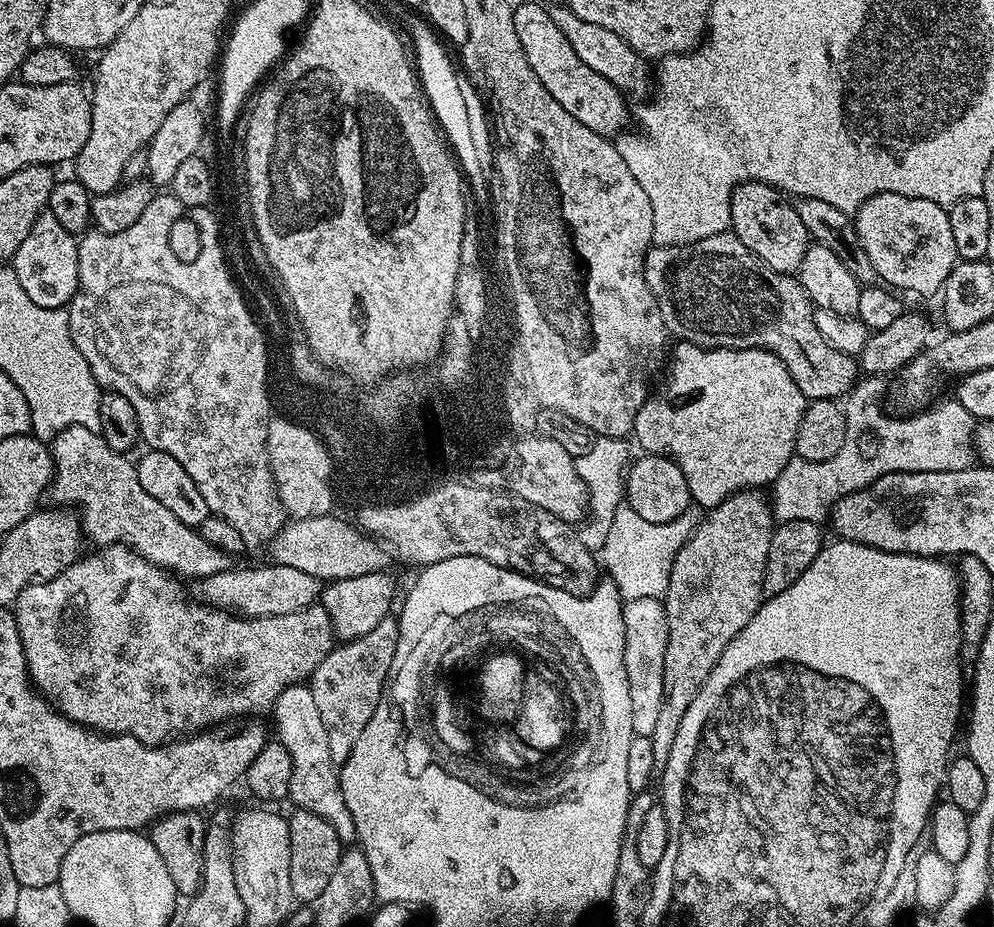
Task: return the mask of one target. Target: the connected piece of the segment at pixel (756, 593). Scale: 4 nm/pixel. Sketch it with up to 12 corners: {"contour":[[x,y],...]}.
{"contour":[[741,490],[707,509],[662,597],[668,766],[682,714],[764,603],[774,517]]}

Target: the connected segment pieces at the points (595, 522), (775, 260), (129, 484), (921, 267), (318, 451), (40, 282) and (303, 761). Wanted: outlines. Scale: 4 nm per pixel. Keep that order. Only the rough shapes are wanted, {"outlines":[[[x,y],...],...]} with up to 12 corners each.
{"outlines":[[[596,436],[575,457],[588,487],[578,535],[593,554],[625,499],[630,464],[623,436]],[[745,179],[730,230],[770,270],[799,273],[810,237],[780,189]],[[99,432],[51,441],[50,496],[93,545],[193,582],[233,567]],[[879,192],[854,214],[896,290],[943,289],[958,263],[947,207]],[[289,418],[268,421],[268,461],[289,517],[327,516],[327,446]],[[45,210],[10,261],[38,306],[78,286],[77,237]],[[311,687],[275,702],[275,737],[294,764],[289,799],[341,843],[357,827]]]}

